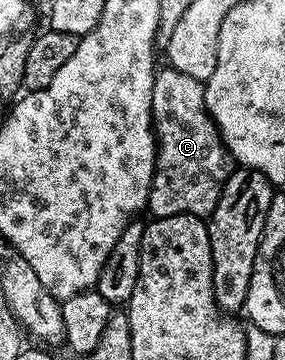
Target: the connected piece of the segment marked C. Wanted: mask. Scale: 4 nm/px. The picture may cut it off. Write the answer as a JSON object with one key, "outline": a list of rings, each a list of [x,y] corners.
{"outline":[[[168,65],[162,66],[155,77],[153,86],[153,130],[157,136],[157,160],[151,177],[148,214],[153,219],[172,215],[200,215],[208,217],[217,207],[223,193],[223,185],[235,169],[235,160],[221,140],[209,110],[205,108],[205,84],[187,73]]]}

